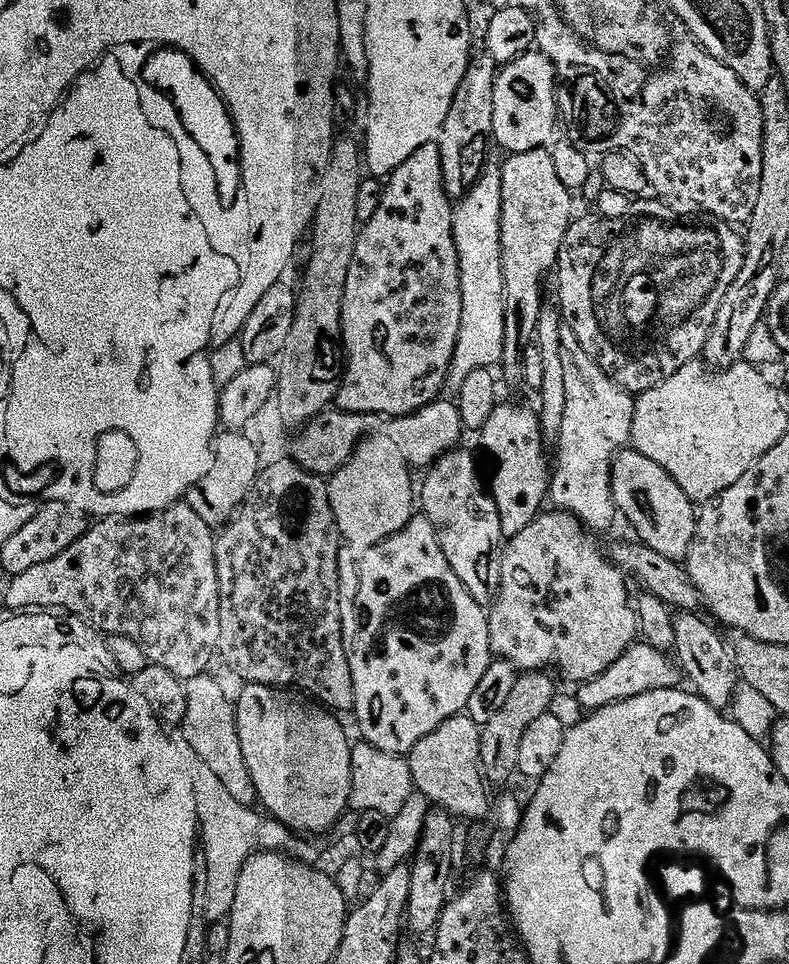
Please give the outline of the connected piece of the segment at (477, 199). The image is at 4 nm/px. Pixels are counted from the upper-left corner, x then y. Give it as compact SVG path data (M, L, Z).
M485 167L480 181L465 196L459 197L452 213L454 246L458 250L458 266L462 280L462 320L458 330L458 340L454 346L454 358L448 367L447 387L459 389L474 370L495 369L502 358L502 346L506 338L506 318L504 317L504 279L502 278L502 242L500 222L502 220L502 178L500 168Z

